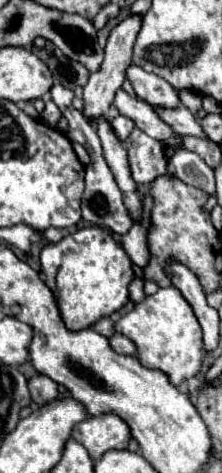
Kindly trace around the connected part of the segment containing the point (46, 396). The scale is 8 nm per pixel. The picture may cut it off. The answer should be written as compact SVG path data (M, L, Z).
M35 374L29 380L29 392L31 392L31 400L37 402L39 406L43 406L57 398L57 384L49 376Z

